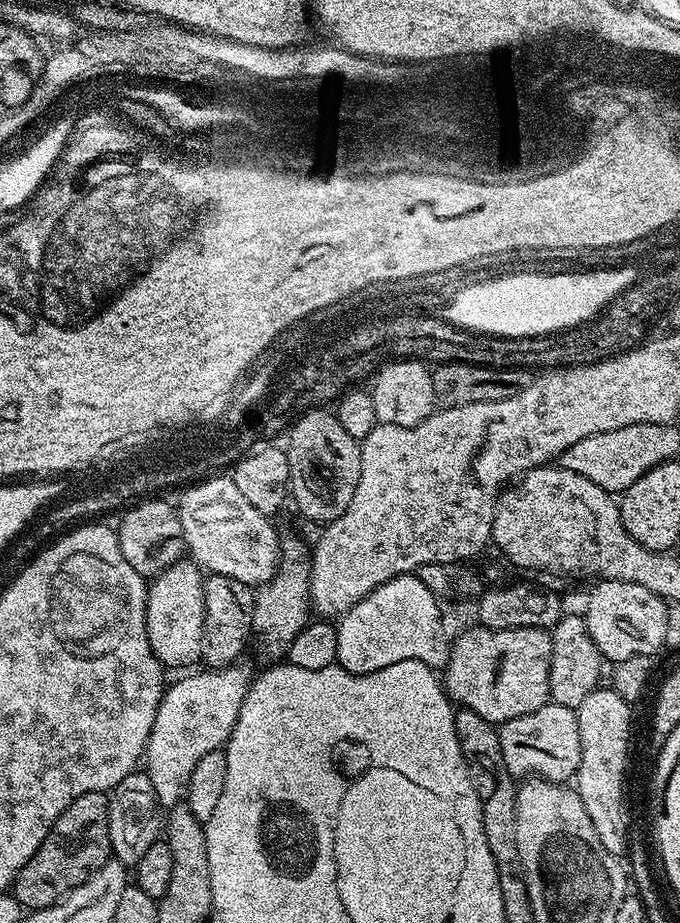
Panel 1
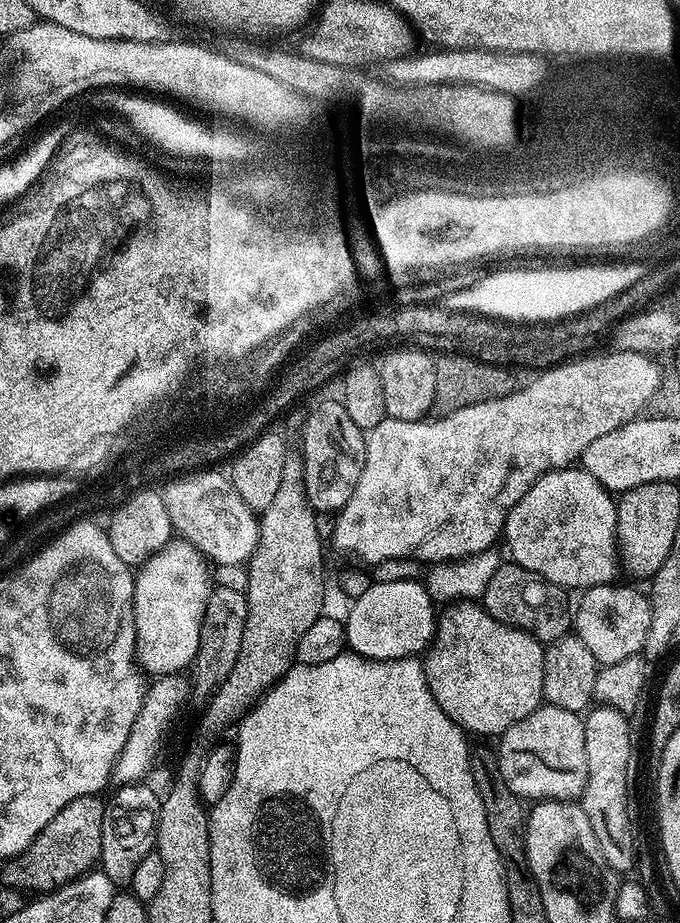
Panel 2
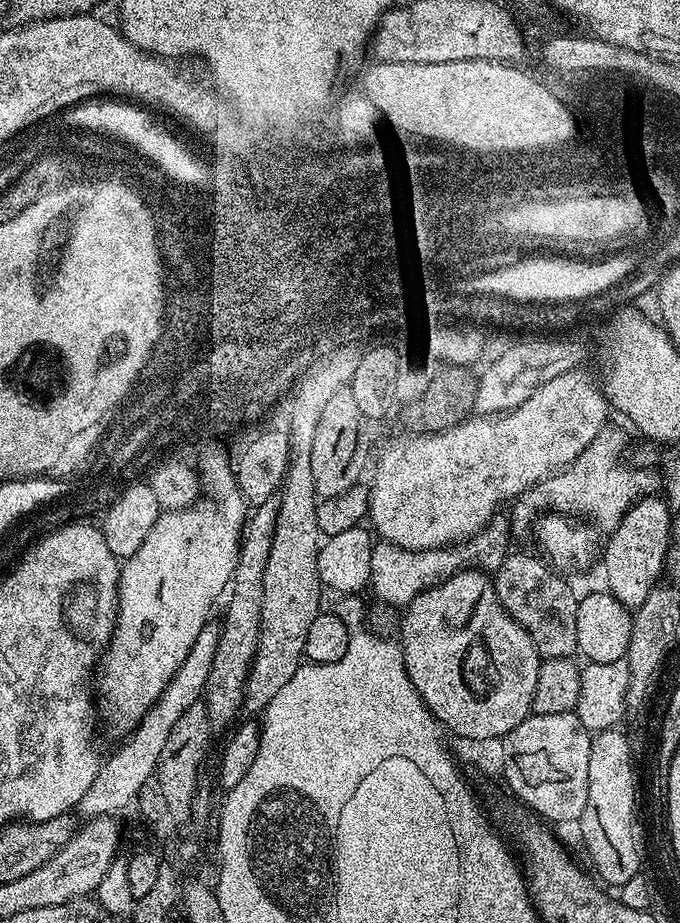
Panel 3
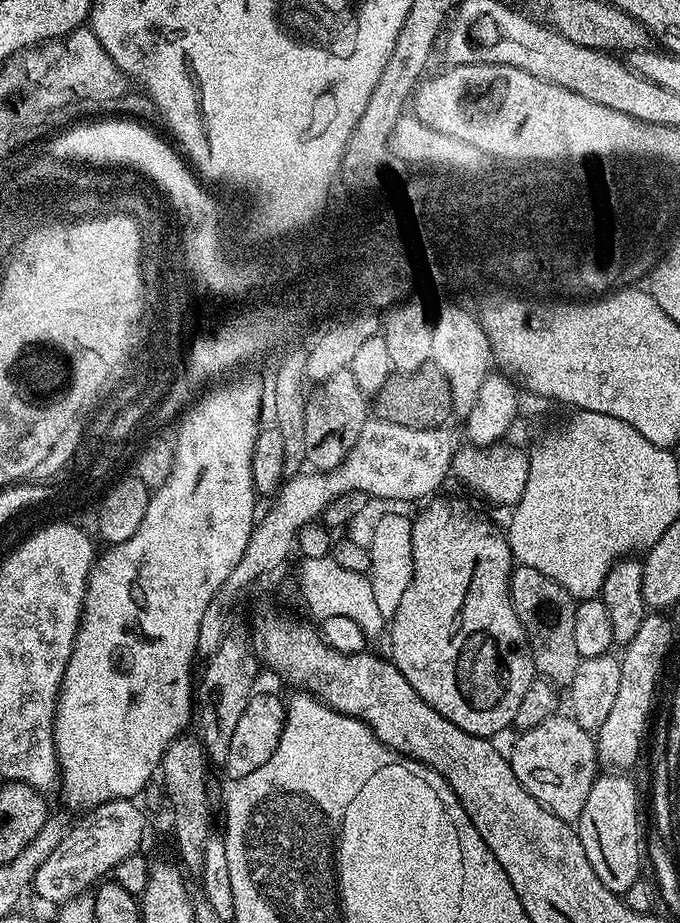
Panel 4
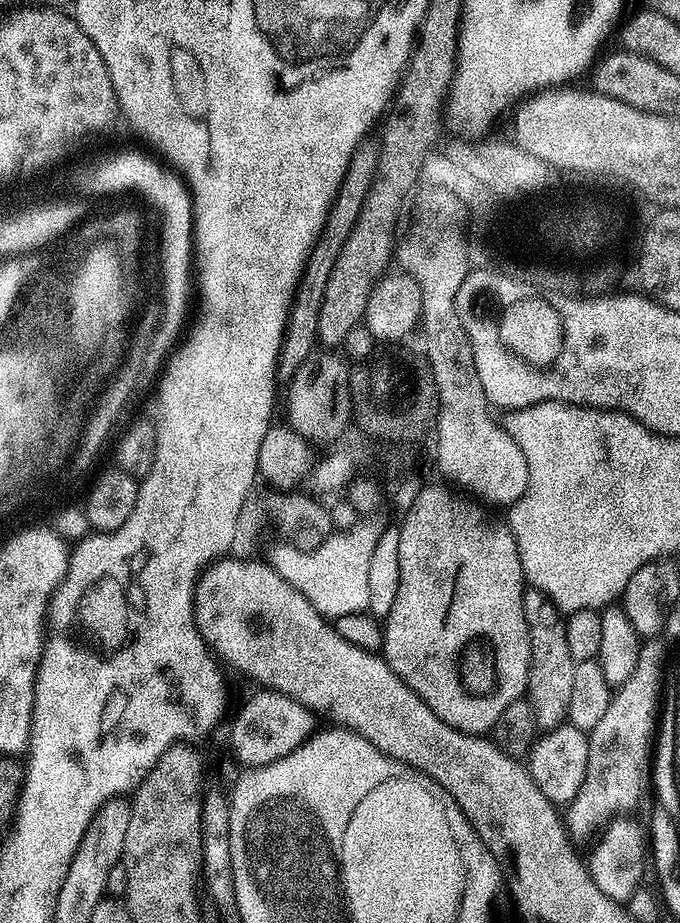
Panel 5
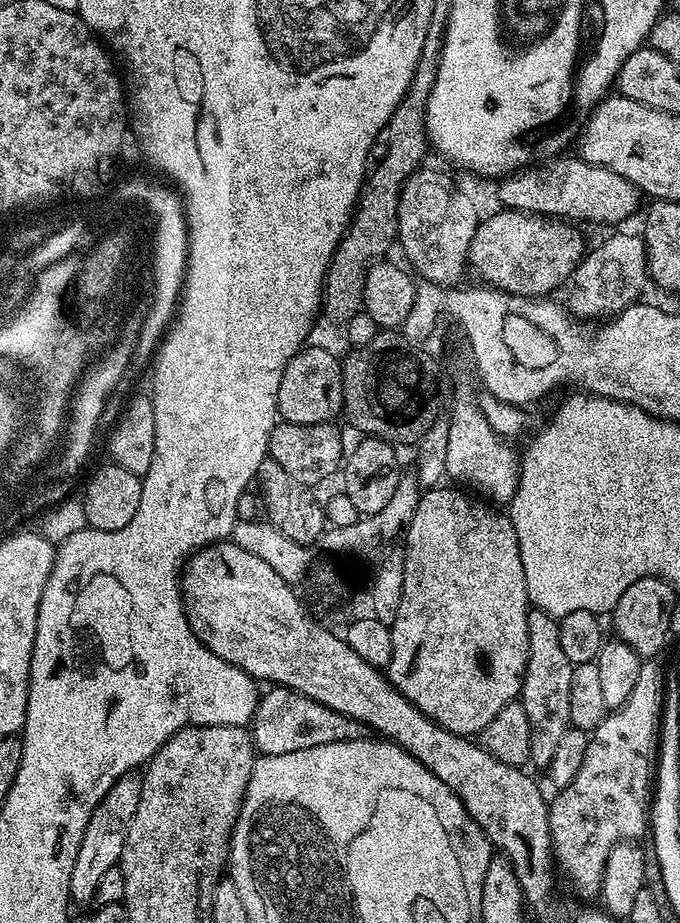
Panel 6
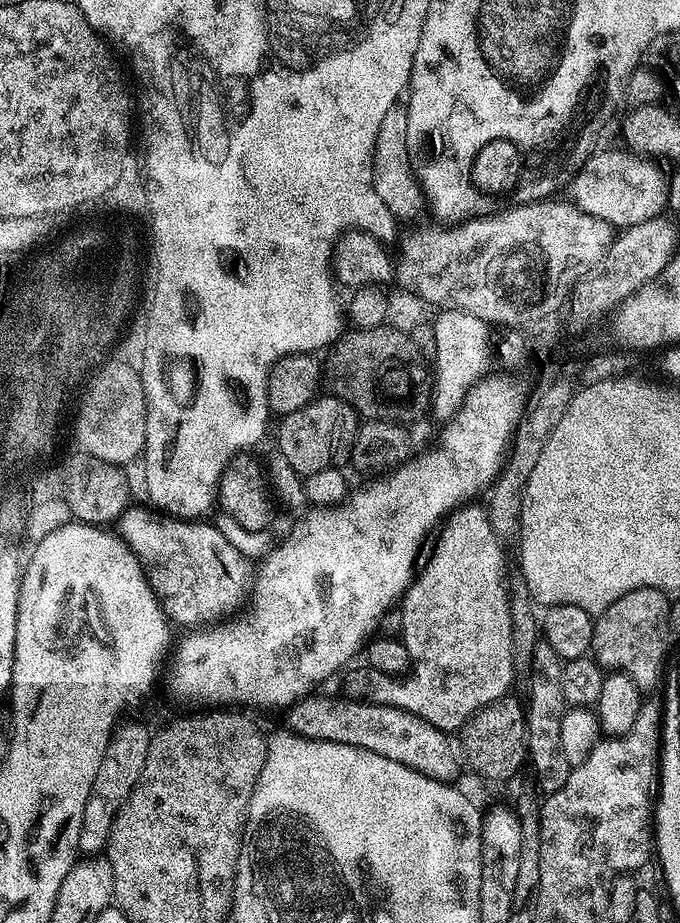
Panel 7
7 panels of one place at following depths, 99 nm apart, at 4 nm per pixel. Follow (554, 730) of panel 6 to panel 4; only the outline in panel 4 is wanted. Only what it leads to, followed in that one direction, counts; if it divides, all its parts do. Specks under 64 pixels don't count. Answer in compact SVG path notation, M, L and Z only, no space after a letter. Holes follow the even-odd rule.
M516 564L510 578L510 602L514 606L514 614L518 614L518 622L522 622L524 633L528 635L528 645L532 647L532 661L537 673L557 686L574 682L574 670L578 670L582 659L574 643L576 597L558 586L554 578L546 578L542 570Z

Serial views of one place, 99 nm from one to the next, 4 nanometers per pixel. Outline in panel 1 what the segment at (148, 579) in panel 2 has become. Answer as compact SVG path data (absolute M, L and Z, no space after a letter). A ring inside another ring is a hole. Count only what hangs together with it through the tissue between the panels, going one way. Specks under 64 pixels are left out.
M182 558L148 584L146 634L150 638L150 650L154 650L161 665L168 670L191 669L191 664L197 663L202 654L205 577L196 572L200 573L197 565L191 559Z

